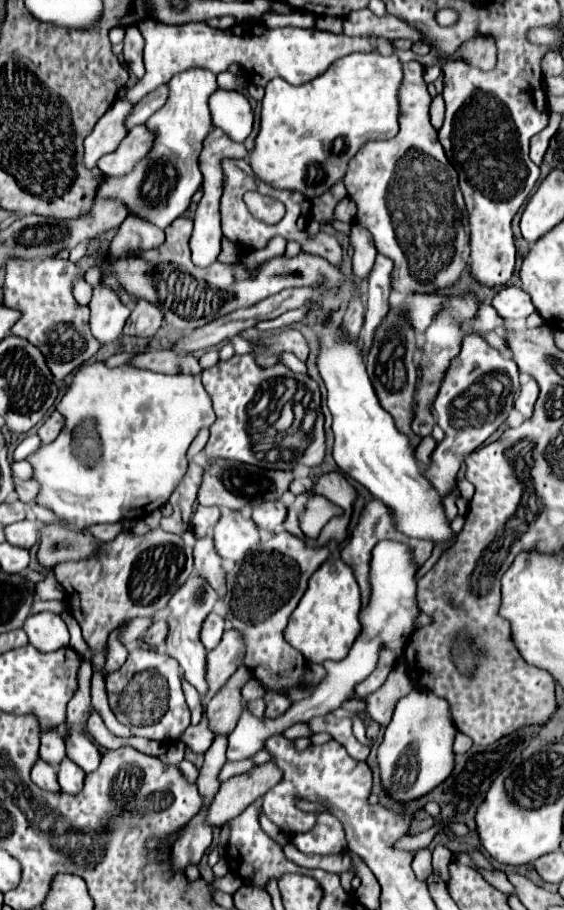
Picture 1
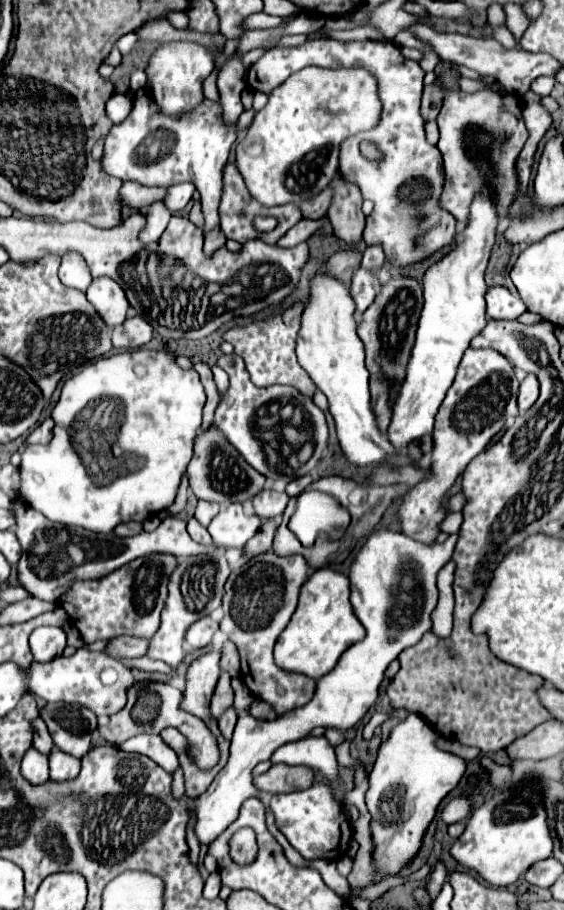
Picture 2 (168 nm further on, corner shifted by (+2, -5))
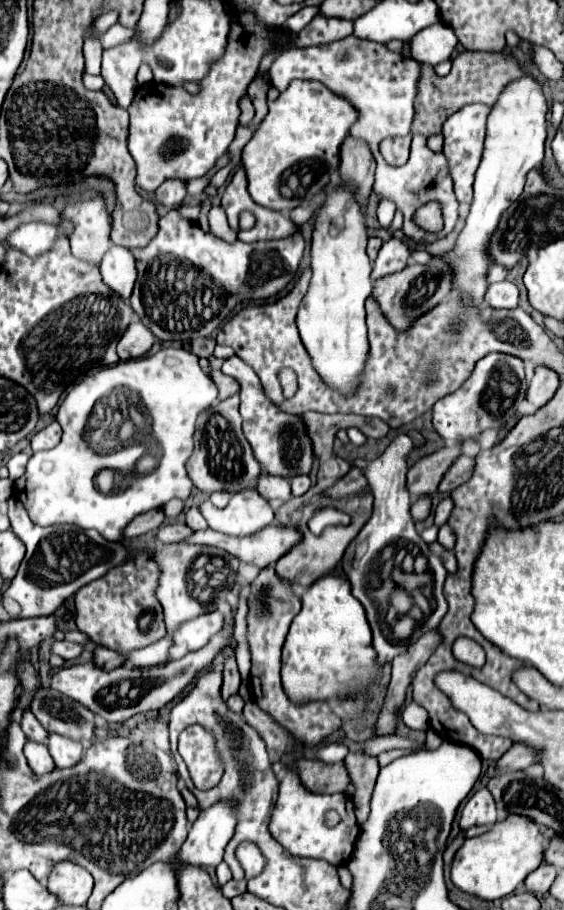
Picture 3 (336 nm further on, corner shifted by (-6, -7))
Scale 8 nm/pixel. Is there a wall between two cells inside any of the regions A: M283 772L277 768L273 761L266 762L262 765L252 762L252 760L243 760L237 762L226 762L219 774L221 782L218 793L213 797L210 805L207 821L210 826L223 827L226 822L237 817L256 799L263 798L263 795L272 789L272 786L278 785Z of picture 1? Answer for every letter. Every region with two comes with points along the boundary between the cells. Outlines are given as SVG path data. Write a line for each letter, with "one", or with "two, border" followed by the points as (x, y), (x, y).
A: two, border (257, 765), (247, 772), (232, 775), (221, 782)

